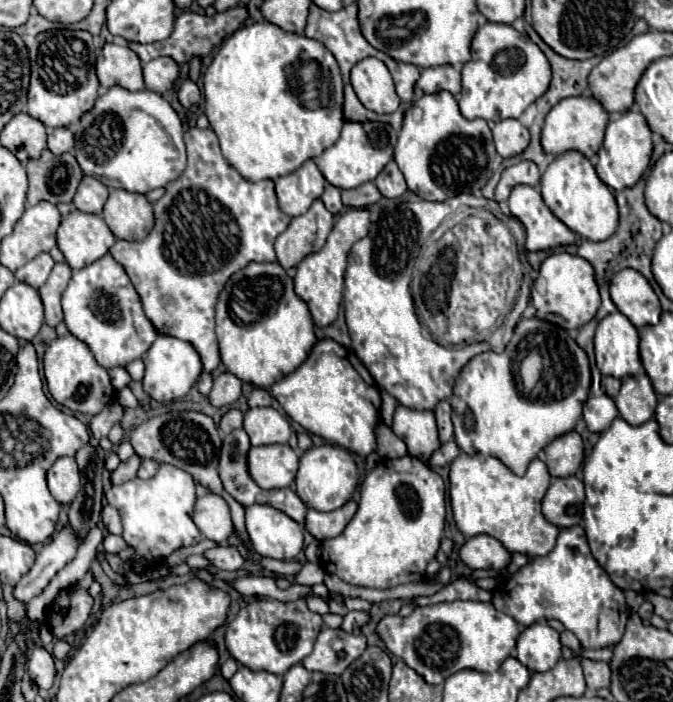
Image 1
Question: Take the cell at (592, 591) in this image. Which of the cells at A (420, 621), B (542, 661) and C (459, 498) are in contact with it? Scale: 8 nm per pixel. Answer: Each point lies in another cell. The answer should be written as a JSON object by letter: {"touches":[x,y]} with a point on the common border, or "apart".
{"A":{"touches":[506,613]},"B":{"touches":[533,623]},"C":{"touches":[551,550]}}

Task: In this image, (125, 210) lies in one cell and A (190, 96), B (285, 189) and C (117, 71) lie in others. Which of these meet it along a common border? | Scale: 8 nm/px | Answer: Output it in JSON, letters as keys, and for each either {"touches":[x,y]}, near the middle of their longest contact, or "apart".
{"A":"apart","B":"apart","C":"apart"}

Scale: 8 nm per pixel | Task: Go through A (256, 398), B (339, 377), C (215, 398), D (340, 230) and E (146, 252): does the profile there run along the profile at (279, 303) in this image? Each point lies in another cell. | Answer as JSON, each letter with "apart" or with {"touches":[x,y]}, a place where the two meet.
{"A":{"touches":[260,387]},"B":{"touches":[295,368]},"C":{"touches":[235,375]},"D":{"touches":[304,302]},"E":{"touches":[218,297]}}

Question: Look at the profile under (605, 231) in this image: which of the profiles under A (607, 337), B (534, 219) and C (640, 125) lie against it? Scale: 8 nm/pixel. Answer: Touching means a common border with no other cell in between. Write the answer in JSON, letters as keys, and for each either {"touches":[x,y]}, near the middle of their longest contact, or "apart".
{"A":"apart","B":{"touches":[555,215]},"C":{"touches":[601,179]}}

